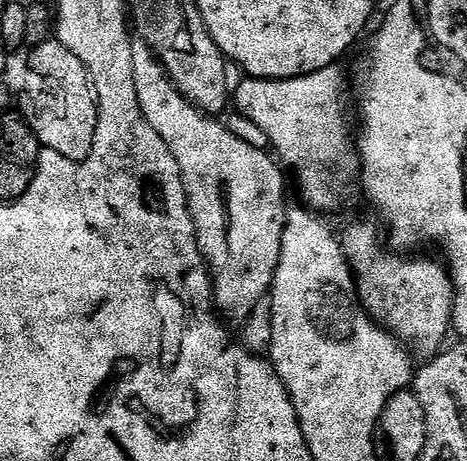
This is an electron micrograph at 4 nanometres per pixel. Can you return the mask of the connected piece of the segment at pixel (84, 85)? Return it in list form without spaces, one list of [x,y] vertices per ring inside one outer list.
[[[58,39],[32,48],[28,54],[21,89],[32,109],[24,108],[22,115],[46,150],[73,162],[86,160],[94,147],[95,129],[98,128],[97,98],[89,71]]]

